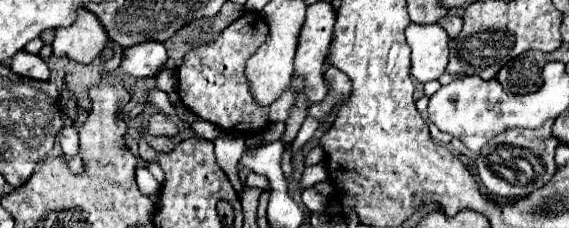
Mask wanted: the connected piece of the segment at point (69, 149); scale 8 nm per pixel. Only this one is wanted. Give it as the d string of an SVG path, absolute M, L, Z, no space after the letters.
M64 127L60 131L60 145L64 155L76 155L79 152L79 135L76 127Z

